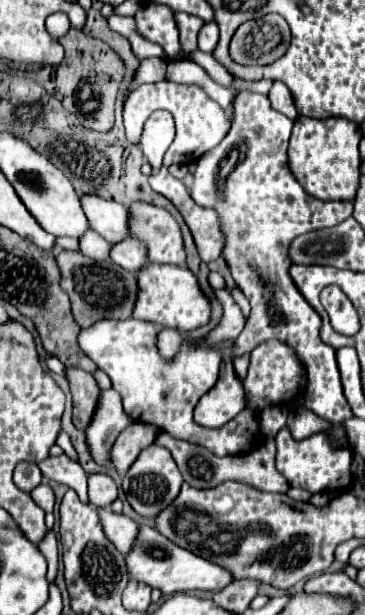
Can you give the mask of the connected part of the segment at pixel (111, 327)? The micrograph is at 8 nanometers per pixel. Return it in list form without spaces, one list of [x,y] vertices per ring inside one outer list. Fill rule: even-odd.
[[[125,319],[125,321],[97,321],[89,329],[81,329],[79,347],[97,363],[101,371],[111,377],[113,389],[121,395],[125,411],[139,423],[149,423],[161,431],[183,439],[193,445],[209,449],[217,457],[245,455],[257,449],[263,441],[259,413],[245,407],[235,419],[219,429],[207,429],[193,421],[193,409],[201,395],[205,395],[218,380],[223,353],[227,353],[235,341],[223,341],[219,345],[203,343],[201,339],[183,337],[179,353],[173,359],[165,359],[157,347],[157,325]],[[247,433],[247,435],[245,435]]]

